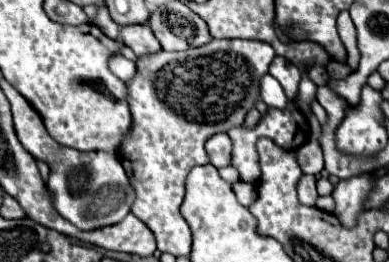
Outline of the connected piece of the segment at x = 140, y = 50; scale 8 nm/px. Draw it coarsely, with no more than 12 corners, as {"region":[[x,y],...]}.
{"region":[[149,25],[121,29],[121,39],[137,57],[159,53]]}

